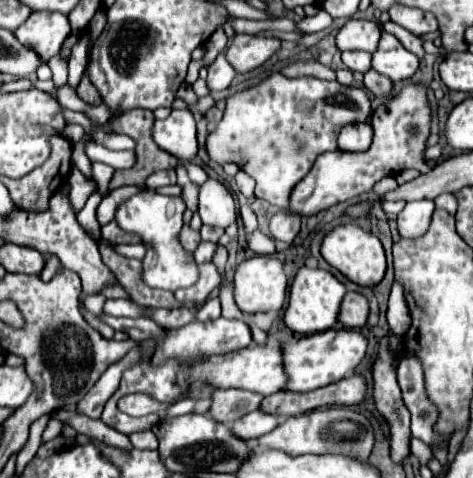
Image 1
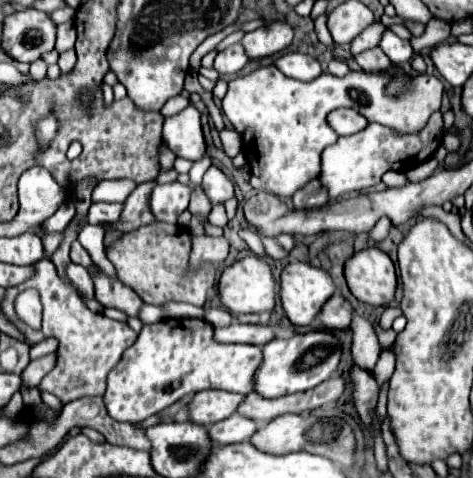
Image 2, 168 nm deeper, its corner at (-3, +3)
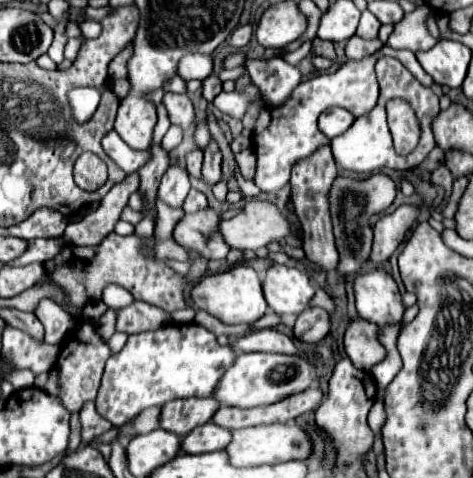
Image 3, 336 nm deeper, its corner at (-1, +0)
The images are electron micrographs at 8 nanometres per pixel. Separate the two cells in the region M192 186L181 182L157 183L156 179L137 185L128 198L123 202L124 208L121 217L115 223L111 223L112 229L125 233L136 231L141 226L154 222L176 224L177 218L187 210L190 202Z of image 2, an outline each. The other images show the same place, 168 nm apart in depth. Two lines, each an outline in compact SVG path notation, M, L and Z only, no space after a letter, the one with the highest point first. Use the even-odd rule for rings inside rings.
M154 179L137 185L123 202L124 208L119 220L111 223L112 229L128 233L136 231L141 226L156 222L152 209L149 208L149 197L151 197L156 184L157 181Z
M181 182L157 183L149 197L149 208L157 222L176 224L177 218L187 210L192 186Z

